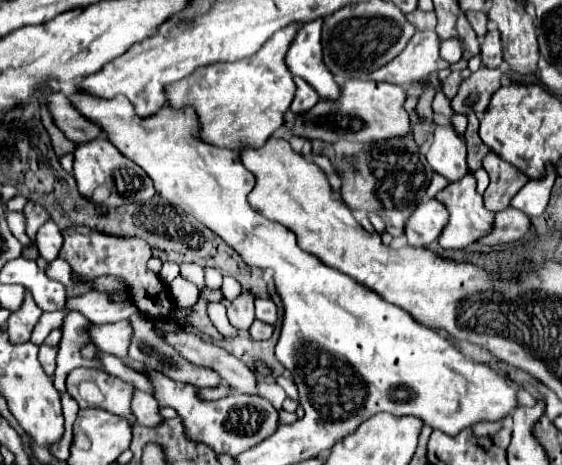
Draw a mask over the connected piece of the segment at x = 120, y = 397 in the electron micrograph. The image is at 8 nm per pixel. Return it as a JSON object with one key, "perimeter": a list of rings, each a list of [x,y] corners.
{"perimeter":[[[80,367],[68,373],[66,387],[80,407],[100,407],[114,415],[122,415],[132,427],[136,425],[136,415],[130,407],[134,383],[124,383],[100,369]]]}

